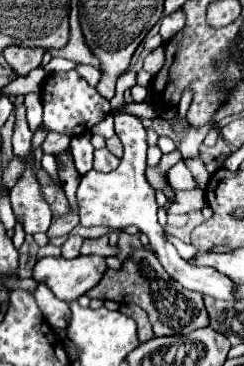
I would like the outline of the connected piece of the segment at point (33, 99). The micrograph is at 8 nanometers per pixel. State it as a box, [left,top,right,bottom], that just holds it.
[25,93,43,133]

